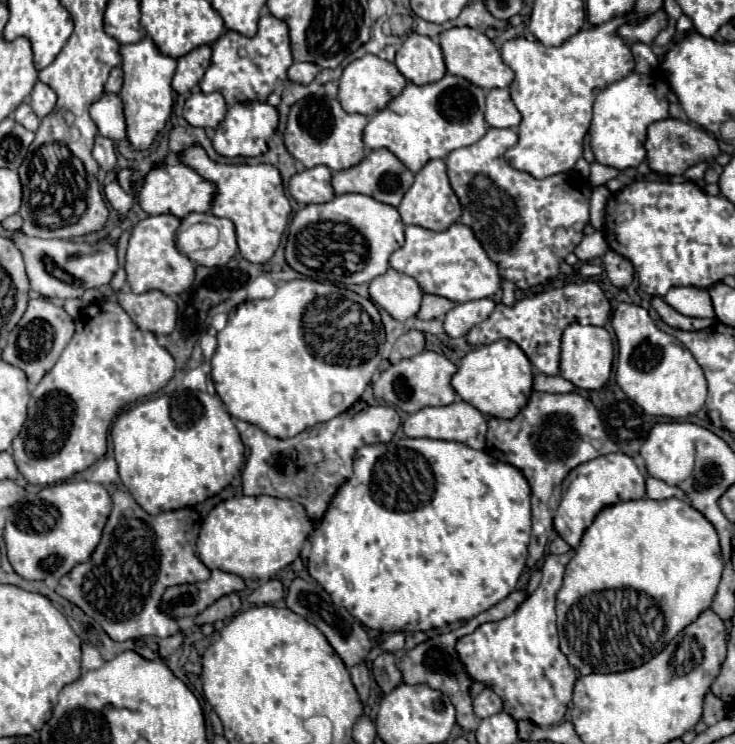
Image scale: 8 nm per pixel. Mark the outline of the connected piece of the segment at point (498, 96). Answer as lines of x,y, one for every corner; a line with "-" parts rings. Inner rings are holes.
491,89
487,93
485,121
491,127
517,127
519,119
521,119
521,115
519,115
515,103
511,103
507,89

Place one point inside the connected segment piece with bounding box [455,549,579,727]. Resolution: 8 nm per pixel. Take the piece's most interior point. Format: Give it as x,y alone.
518,657

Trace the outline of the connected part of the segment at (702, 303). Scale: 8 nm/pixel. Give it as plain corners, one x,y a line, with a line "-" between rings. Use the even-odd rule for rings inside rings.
671,287
671,291
663,299
683,315
689,315
689,317
715,317
711,297
709,297
707,289

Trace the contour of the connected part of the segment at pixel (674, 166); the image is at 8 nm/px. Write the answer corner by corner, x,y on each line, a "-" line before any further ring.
671,117
657,121
649,127
645,147
647,147
647,161
649,161
651,171
663,173
663,175
683,175
691,165
709,161
719,155
717,139
715,139
715,155
713,155
713,135
711,133
707,133
703,127
691,125
689,121
671,119

